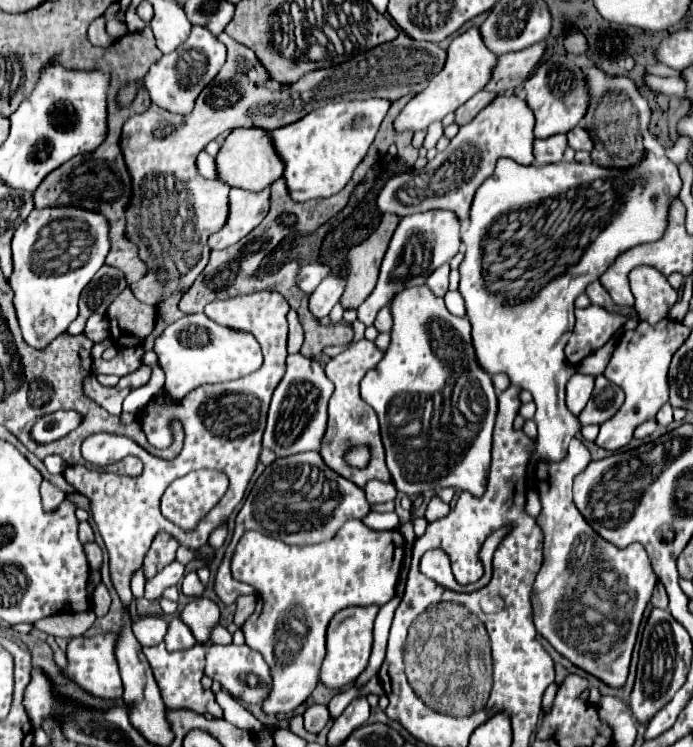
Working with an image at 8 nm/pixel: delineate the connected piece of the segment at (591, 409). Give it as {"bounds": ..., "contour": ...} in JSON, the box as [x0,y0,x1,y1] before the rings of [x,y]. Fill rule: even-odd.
{"bounds":[578,376,624,426],"contour":[[[596,376],[594,394],[586,404],[586,408],[582,410],[582,414],[578,416],[578,420],[582,426],[588,424],[600,426],[606,420],[610,420],[610,416],[614,416],[622,404],[624,404],[622,388],[606,380],[606,376]]]}

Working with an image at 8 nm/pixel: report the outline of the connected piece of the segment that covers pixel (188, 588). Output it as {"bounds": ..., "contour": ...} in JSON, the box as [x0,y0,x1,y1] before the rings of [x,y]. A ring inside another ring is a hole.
{"bounds":[182,572,204,598],"contour":[[[190,572],[190,574],[184,576],[184,580],[182,580],[182,592],[184,592],[184,596],[192,596],[192,598],[194,596],[202,596],[204,586],[198,580],[198,574],[196,572]]]}

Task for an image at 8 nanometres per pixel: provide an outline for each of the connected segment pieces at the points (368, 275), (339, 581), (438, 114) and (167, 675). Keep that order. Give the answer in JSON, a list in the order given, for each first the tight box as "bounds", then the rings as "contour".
[{"bounds":[340,214,400,310],"contour":[[[384,214],[376,232],[348,252],[348,278],[346,278],[346,290],[340,300],[340,304],[346,310],[358,308],[372,294],[378,280],[382,258],[398,224],[400,216]]]},{"bounds":[232,520,404,714],"contour":[[[348,520],[332,540],[314,546],[286,546],[284,542],[264,536],[262,532],[246,532],[240,538],[232,558],[232,576],[256,588],[256,610],[242,624],[242,632],[246,636],[246,644],[258,650],[272,670],[274,688],[262,704],[266,714],[292,712],[308,700],[308,696],[320,682],[320,666],[326,656],[326,628],[330,624],[330,616],[334,616],[342,608],[370,604],[384,606],[388,600],[392,600],[400,578],[402,558],[404,538],[398,532],[378,532],[366,528],[362,520]]]},{"bounds":[394,26,498,132],"contour":[[[472,26],[464,34],[456,36],[448,48],[448,60],[446,60],[446,66],[442,68],[442,72],[430,80],[426,90],[422,90],[416,98],[412,98],[406,104],[406,108],[396,118],[394,128],[398,132],[426,130],[432,122],[442,120],[450,112],[456,112],[466,100],[470,100],[470,96],[480,92],[490,82],[496,62],[498,62],[498,54],[494,54],[494,52],[490,52],[490,48],[486,48],[478,26]]]},{"bounds":[144,644,222,718],"contour":[[[166,644],[158,646],[146,646],[144,654],[154,670],[154,678],[158,680],[162,698],[170,710],[192,710],[198,714],[212,714],[214,718],[222,718],[222,708],[214,700],[214,692],[202,688],[202,676],[204,676],[204,660],[206,660],[206,646],[196,644],[188,650],[178,650],[178,652],[168,652]]]}]

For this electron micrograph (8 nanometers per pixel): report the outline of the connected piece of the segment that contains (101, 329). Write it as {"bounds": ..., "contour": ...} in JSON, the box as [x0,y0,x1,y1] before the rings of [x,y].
{"bounds":[83,314,109,343],"contour":[[[92,314],[88,318],[83,332],[94,343],[101,342],[109,335],[108,319],[99,314]]]}

